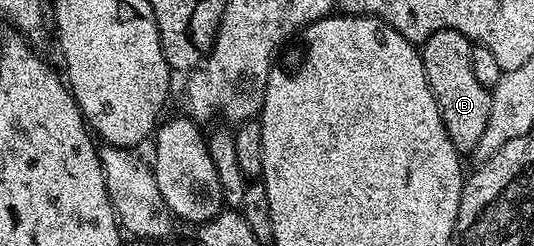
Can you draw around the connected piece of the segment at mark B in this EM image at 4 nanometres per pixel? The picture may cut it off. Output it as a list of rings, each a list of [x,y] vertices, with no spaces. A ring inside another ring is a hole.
[[[438,29],[438,33],[431,35],[419,48],[422,65],[426,69],[426,81],[434,93],[436,103],[440,106],[440,116],[446,125],[446,133],[450,137],[454,149],[461,153],[471,153],[478,145],[478,141],[482,141],[486,121],[490,121],[490,105],[492,104],[491,90],[486,83],[484,87],[483,81],[476,76],[476,67],[472,64],[472,50],[474,50],[472,40],[454,29]]]

